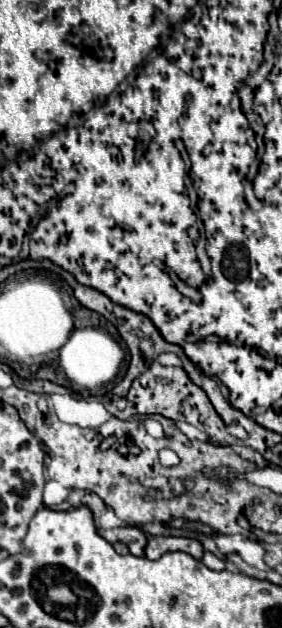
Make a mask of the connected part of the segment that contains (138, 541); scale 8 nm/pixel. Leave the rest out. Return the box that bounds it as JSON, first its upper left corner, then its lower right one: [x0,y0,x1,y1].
[101,526,147,556]

